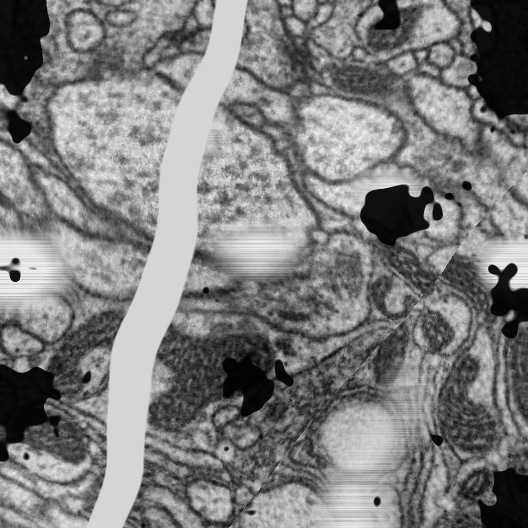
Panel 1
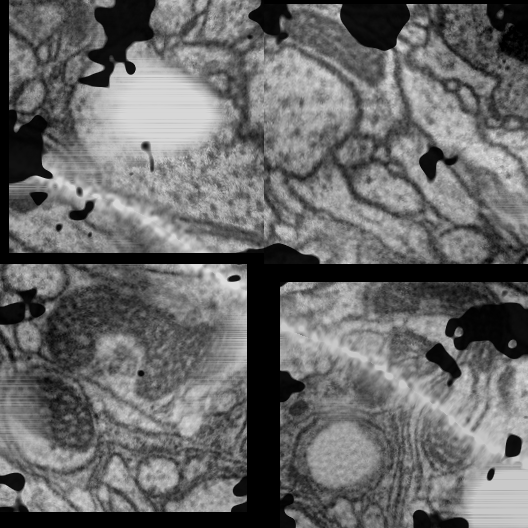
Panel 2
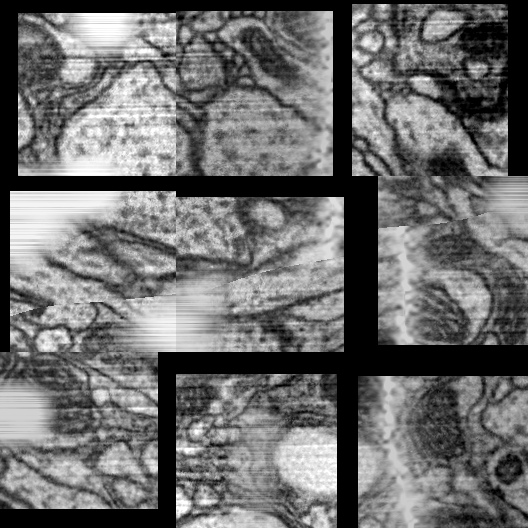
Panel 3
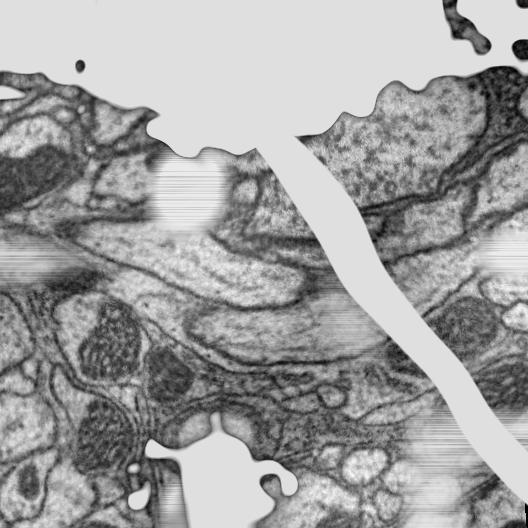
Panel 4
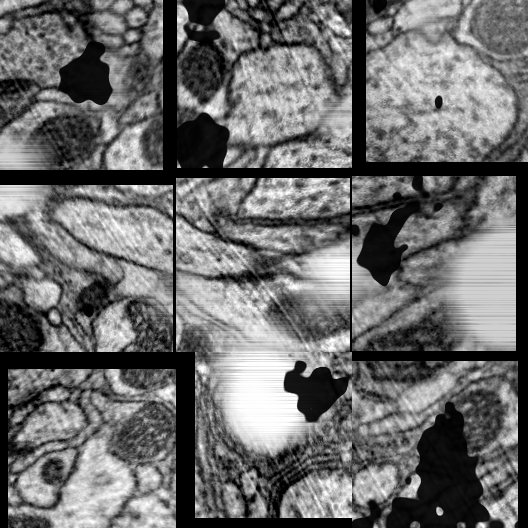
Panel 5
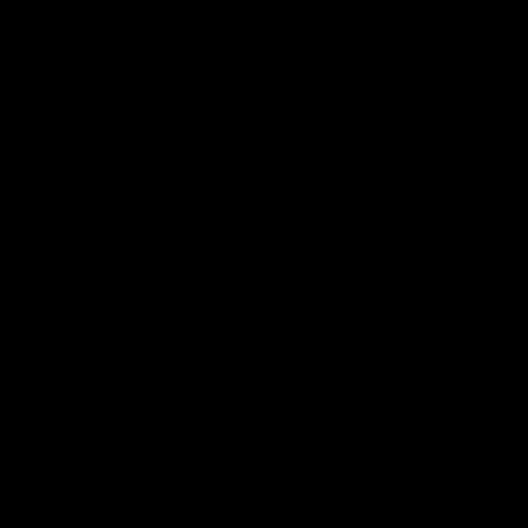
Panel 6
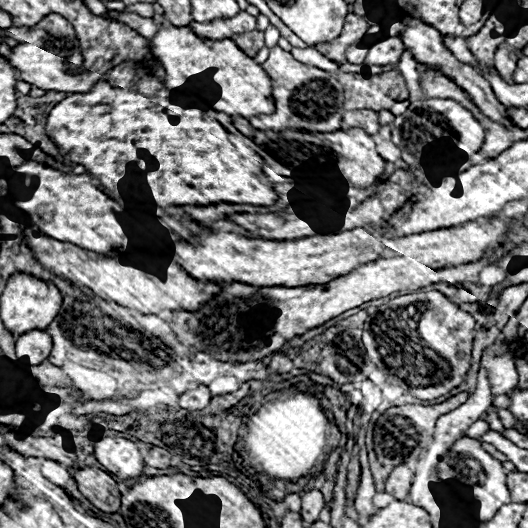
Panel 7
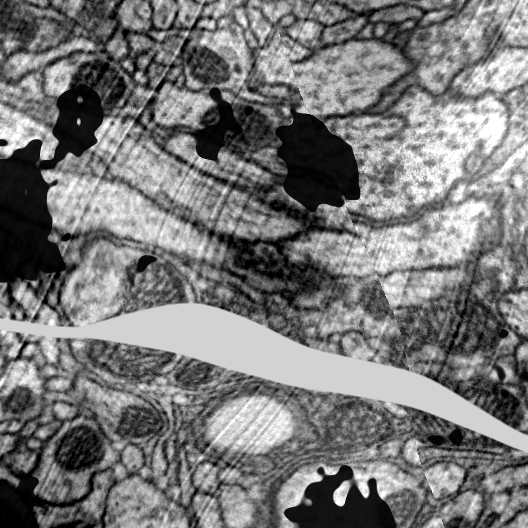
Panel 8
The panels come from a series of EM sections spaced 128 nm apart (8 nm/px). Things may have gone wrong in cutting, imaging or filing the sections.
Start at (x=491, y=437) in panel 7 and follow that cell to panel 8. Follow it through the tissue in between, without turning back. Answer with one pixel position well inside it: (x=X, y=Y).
(x=62, y=411)

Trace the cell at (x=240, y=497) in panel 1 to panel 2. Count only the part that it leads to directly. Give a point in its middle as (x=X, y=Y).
(x=192, y=470)

